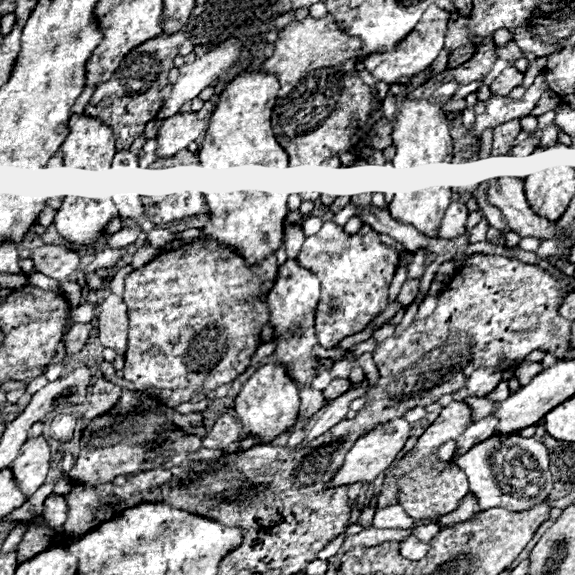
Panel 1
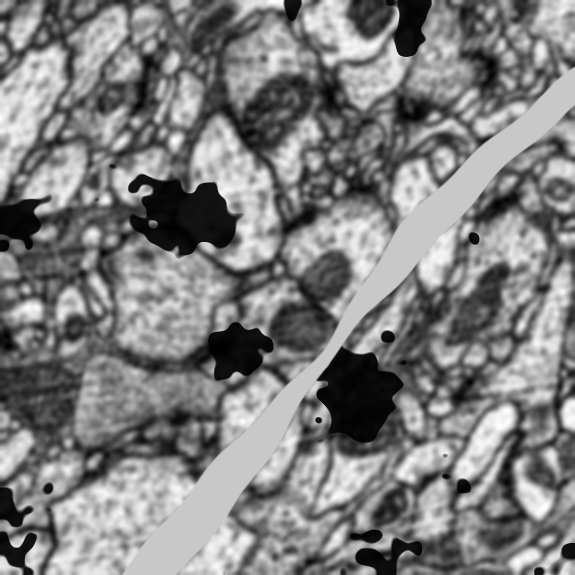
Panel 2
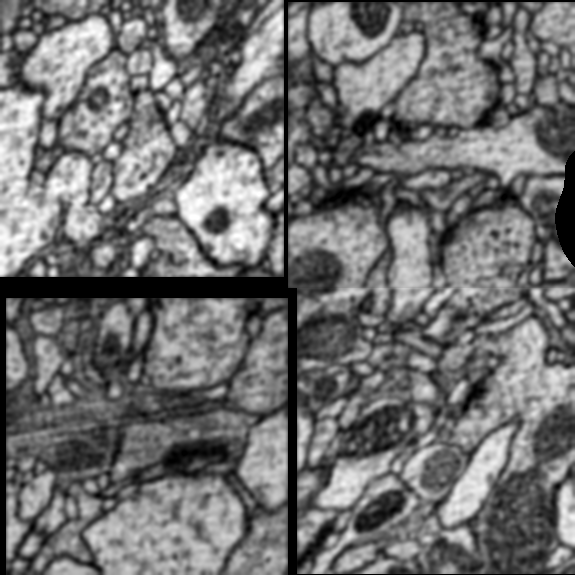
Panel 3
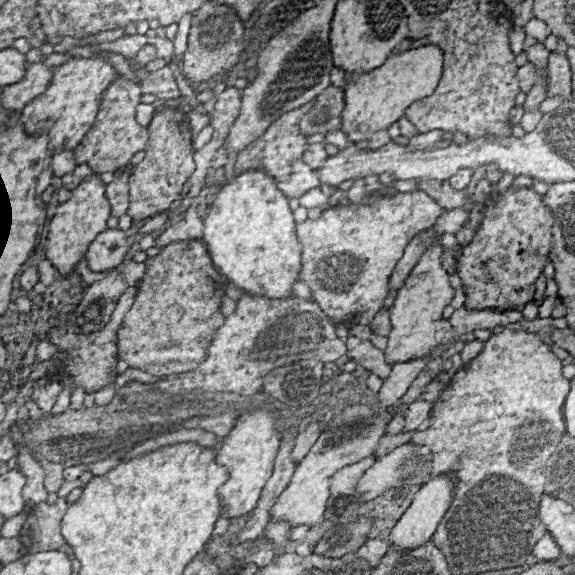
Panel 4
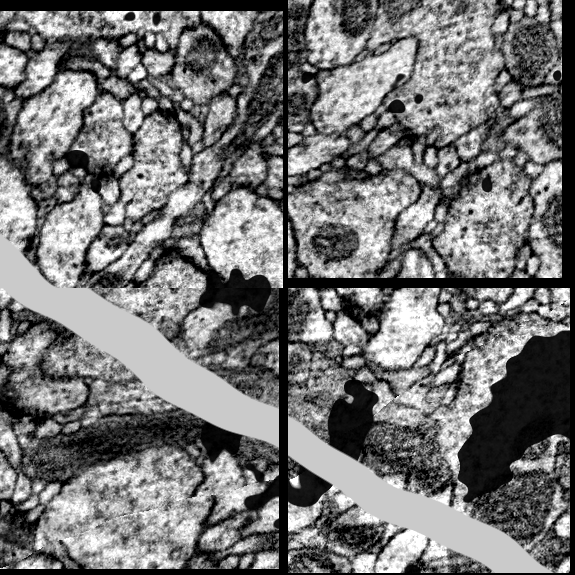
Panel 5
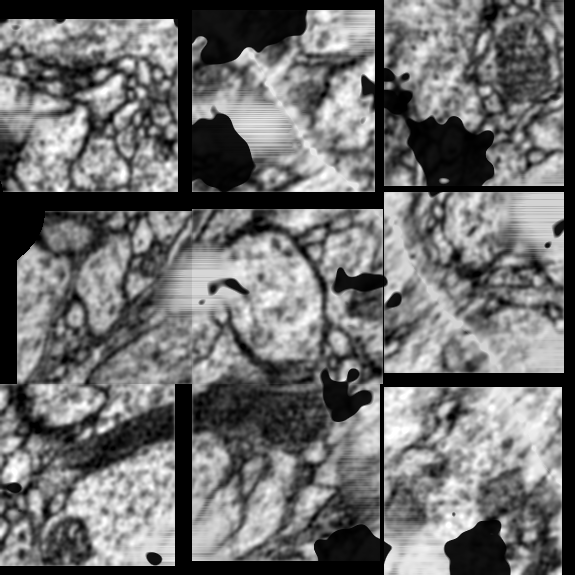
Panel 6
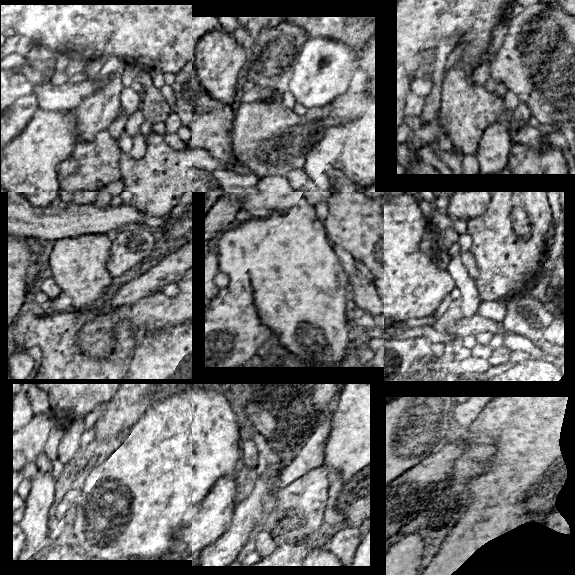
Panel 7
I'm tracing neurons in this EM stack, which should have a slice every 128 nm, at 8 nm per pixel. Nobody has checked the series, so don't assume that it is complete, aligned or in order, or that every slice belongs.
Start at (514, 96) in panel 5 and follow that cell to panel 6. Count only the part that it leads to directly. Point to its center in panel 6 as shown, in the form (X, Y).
(493, 105)

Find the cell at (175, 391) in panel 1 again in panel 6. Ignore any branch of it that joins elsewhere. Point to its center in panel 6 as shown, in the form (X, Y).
(177, 352)

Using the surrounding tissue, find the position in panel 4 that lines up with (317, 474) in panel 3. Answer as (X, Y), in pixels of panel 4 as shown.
(291, 470)

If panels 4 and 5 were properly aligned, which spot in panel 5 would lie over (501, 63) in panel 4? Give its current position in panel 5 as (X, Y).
(488, 40)

